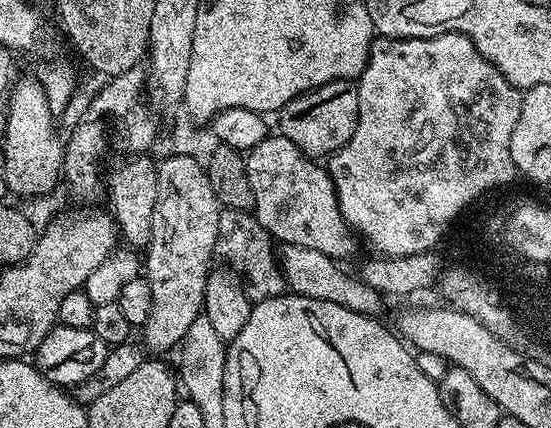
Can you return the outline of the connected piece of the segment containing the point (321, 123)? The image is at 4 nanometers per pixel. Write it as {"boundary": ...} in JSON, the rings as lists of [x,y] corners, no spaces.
{"boundary":[[[333,80],[279,108],[277,131],[311,158],[329,158],[350,141],[358,125],[360,98],[354,80]]]}

